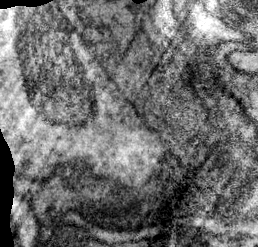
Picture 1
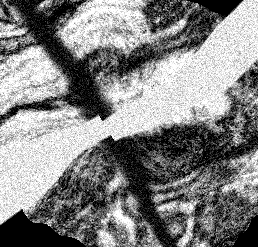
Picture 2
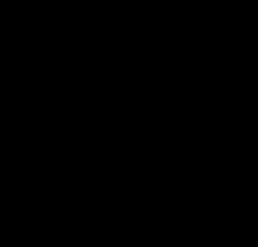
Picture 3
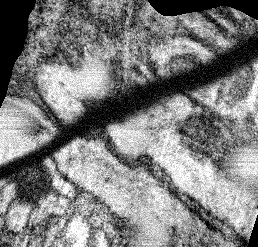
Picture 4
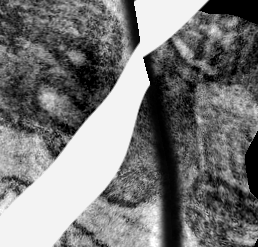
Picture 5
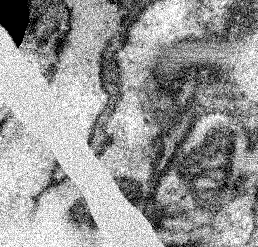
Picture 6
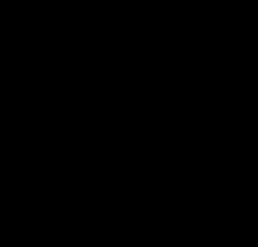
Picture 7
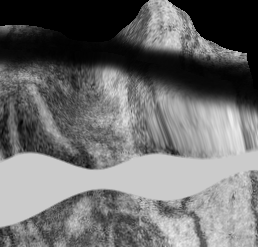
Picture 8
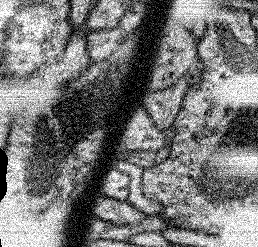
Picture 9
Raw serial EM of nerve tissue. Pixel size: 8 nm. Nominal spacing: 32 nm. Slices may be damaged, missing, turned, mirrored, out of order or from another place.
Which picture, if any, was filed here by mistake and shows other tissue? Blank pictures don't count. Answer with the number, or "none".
9

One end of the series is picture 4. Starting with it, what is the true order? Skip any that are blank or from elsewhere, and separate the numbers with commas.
4, 2, 6, 8, 5, 1

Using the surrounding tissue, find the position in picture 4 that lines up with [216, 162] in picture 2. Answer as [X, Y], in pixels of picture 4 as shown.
[125, 65]

